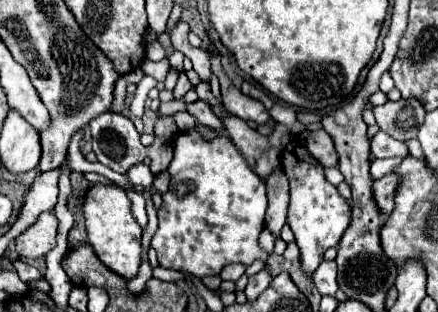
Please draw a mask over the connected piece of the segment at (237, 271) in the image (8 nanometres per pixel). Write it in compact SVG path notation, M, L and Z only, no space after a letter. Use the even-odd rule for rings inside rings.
M232 264L232 266L226 266L224 270L222 270L222 274L220 274L220 278L222 280L232 280L232 282L236 282L242 274L244 274L244 266L236 266L236 264Z

